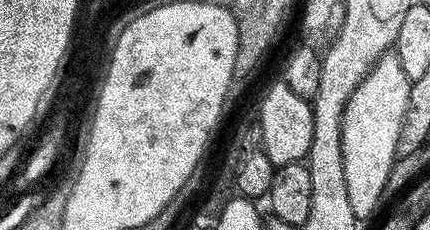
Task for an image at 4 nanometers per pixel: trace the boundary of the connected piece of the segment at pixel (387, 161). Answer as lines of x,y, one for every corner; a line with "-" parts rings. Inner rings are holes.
382,57
352,92
343,112
343,162
347,188
356,204
384,197
387,178
397,159
397,140
403,126
403,111
411,95
412,82
407,79
398,58

